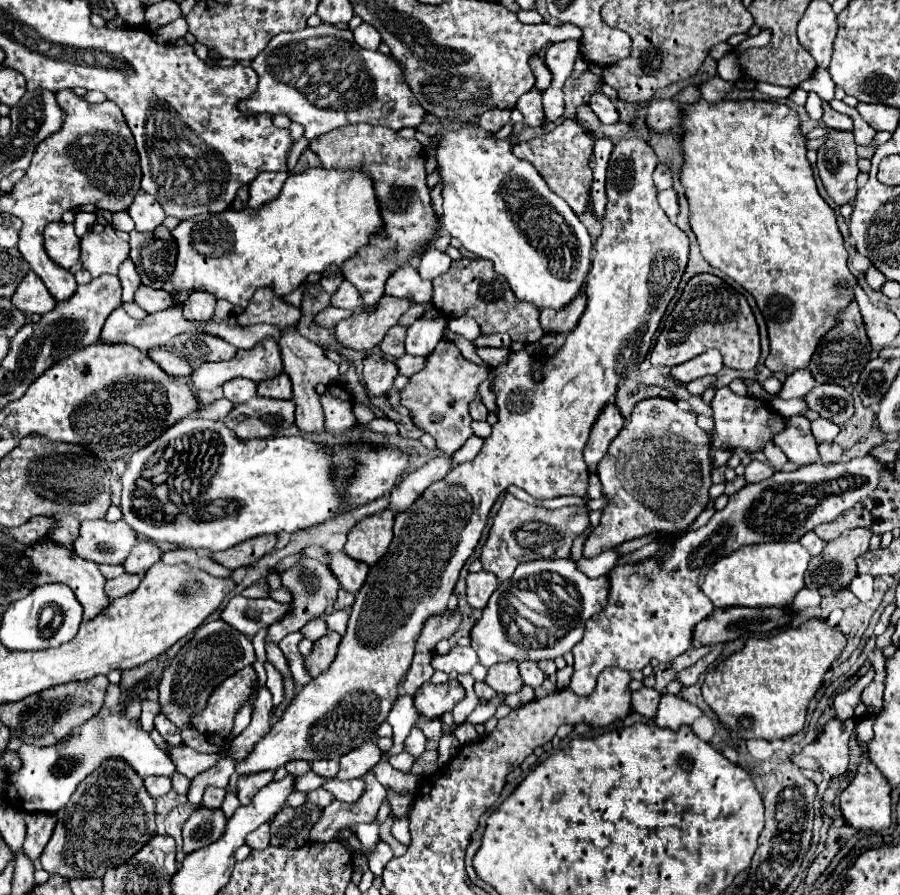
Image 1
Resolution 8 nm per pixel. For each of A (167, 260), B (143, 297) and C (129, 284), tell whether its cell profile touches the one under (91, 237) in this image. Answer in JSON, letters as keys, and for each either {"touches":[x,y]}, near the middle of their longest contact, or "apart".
{"A":{"touches":[129,248]},"B":"apart","C":{"touches":[120,264]}}

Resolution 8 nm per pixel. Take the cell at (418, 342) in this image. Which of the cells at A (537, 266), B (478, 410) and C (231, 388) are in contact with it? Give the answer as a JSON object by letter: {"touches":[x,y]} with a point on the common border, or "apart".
{"A":"apart","B":"apart","C":"apart"}

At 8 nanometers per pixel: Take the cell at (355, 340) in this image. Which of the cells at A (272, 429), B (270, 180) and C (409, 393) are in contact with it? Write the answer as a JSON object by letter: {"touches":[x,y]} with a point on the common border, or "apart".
{"A":"apart","B":"apart","C":"apart"}

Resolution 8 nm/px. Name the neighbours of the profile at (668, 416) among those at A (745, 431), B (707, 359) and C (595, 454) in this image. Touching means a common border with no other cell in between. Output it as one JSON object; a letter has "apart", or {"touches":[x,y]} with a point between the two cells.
{"A":{"touches":[710,444]},"B":"apart","C":{"touches":[609,445]}}

